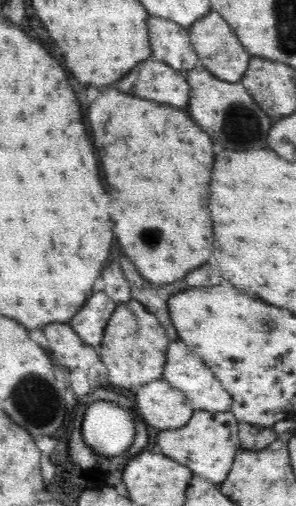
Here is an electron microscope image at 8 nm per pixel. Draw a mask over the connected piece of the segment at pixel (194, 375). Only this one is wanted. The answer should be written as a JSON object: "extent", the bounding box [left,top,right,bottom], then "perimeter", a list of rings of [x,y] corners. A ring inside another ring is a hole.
{"extent":[162,339,231,413],"perimeter":[[[180,339],[170,341],[169,346],[166,347],[165,359],[165,367],[162,370],[163,379],[180,390],[190,400],[194,409],[219,413],[231,411],[231,395],[221,385],[212,370],[184,342],[181,342]]]}

